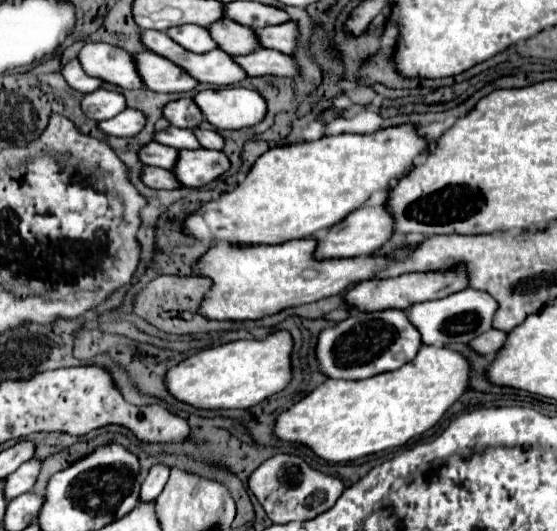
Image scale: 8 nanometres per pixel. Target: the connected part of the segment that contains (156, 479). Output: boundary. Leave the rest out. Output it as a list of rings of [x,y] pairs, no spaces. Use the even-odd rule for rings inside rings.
[[[154,464],[146,476],[146,480],[142,482],[142,490],[140,490],[140,500],[156,500],[156,496],[162,492],[166,480],[170,474],[170,466],[166,464]]]

